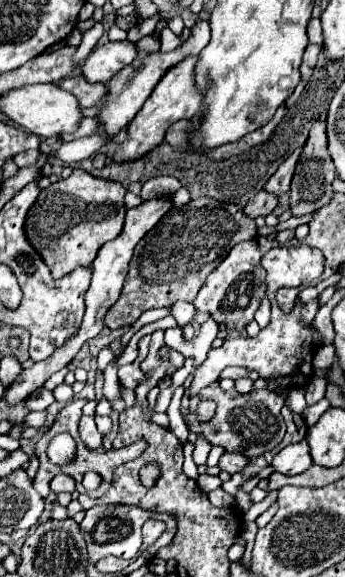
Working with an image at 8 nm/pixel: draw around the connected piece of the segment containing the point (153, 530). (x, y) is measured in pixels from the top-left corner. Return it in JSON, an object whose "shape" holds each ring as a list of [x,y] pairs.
{"shape":[[[147,521],[143,525],[145,529],[145,535],[143,535],[143,547],[141,549],[147,549],[157,537],[161,537],[161,533],[165,531],[165,523],[163,521]]]}

